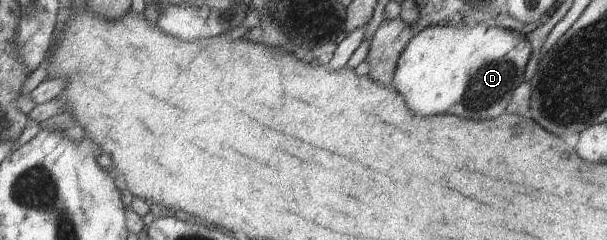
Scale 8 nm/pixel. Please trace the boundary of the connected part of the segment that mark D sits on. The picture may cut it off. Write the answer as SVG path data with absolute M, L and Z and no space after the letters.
M429 26L405 46L393 83L419 117L453 113L473 121L493 119L505 113L513 91L523 83L531 51L525 34L501 26Z

